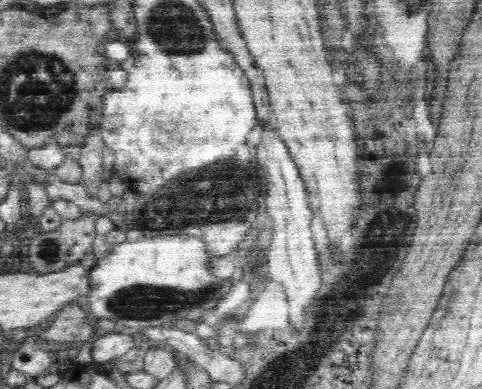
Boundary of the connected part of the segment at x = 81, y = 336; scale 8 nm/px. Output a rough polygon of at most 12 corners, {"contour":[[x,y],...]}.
{"contour":[[76,300],[56,312],[52,325],[31,340],[41,344],[92,339],[92,316]]}

